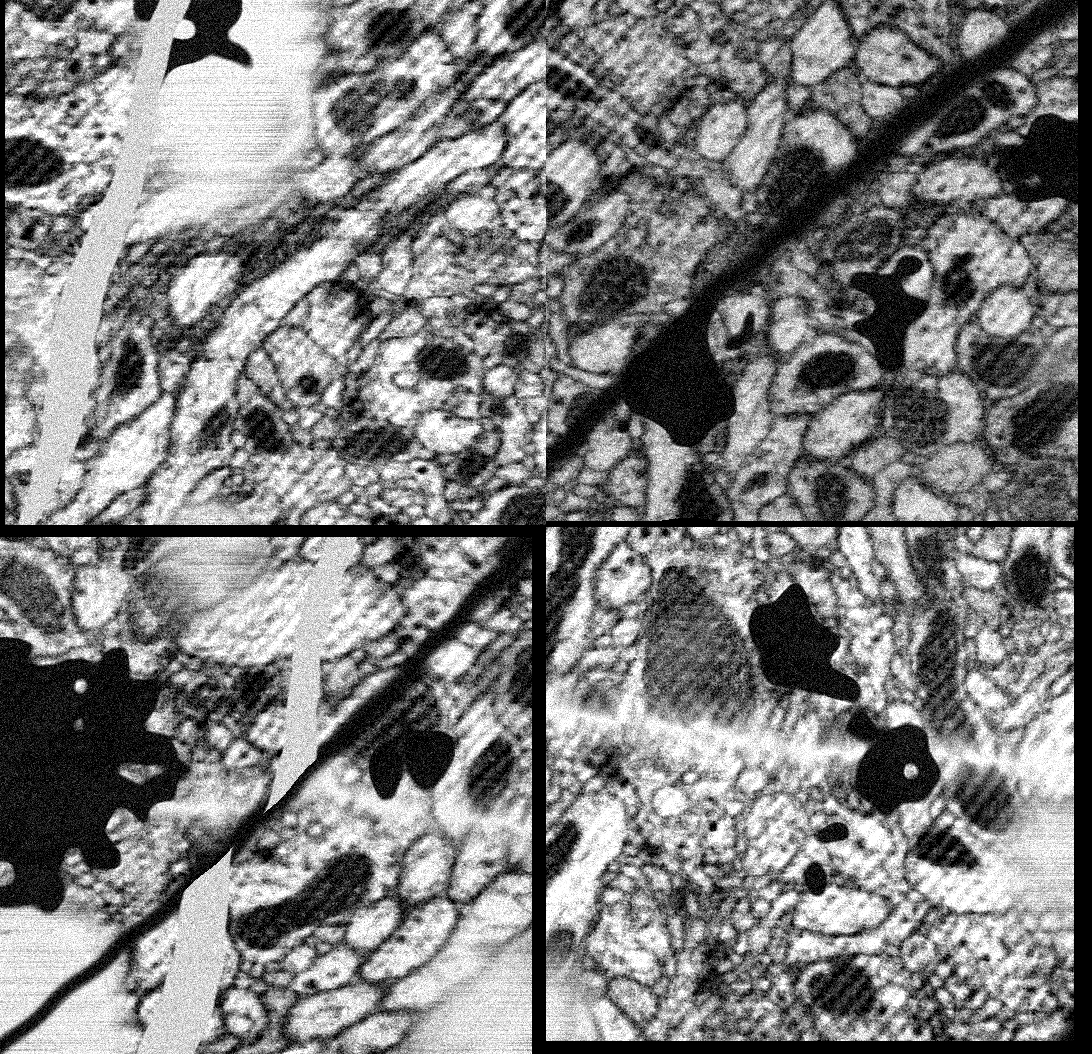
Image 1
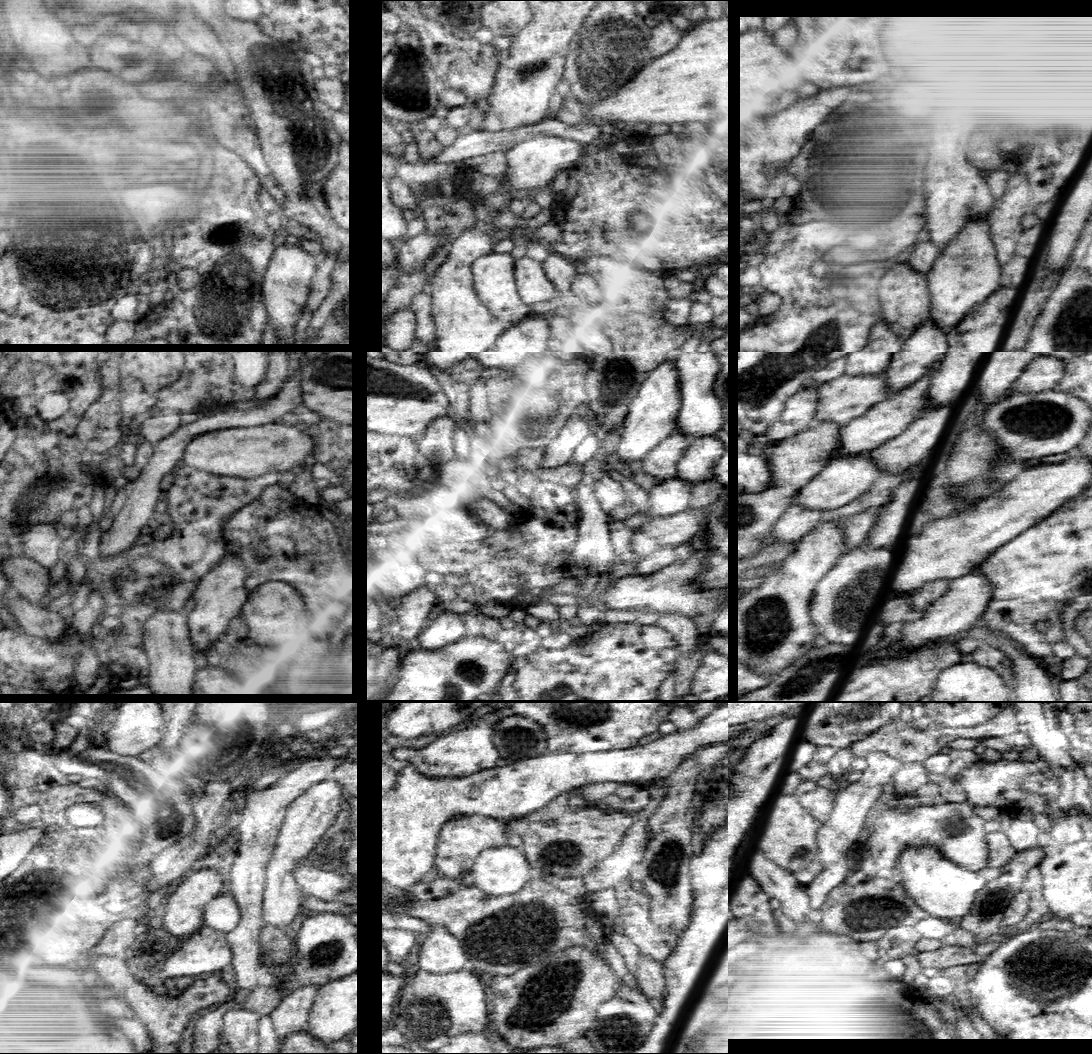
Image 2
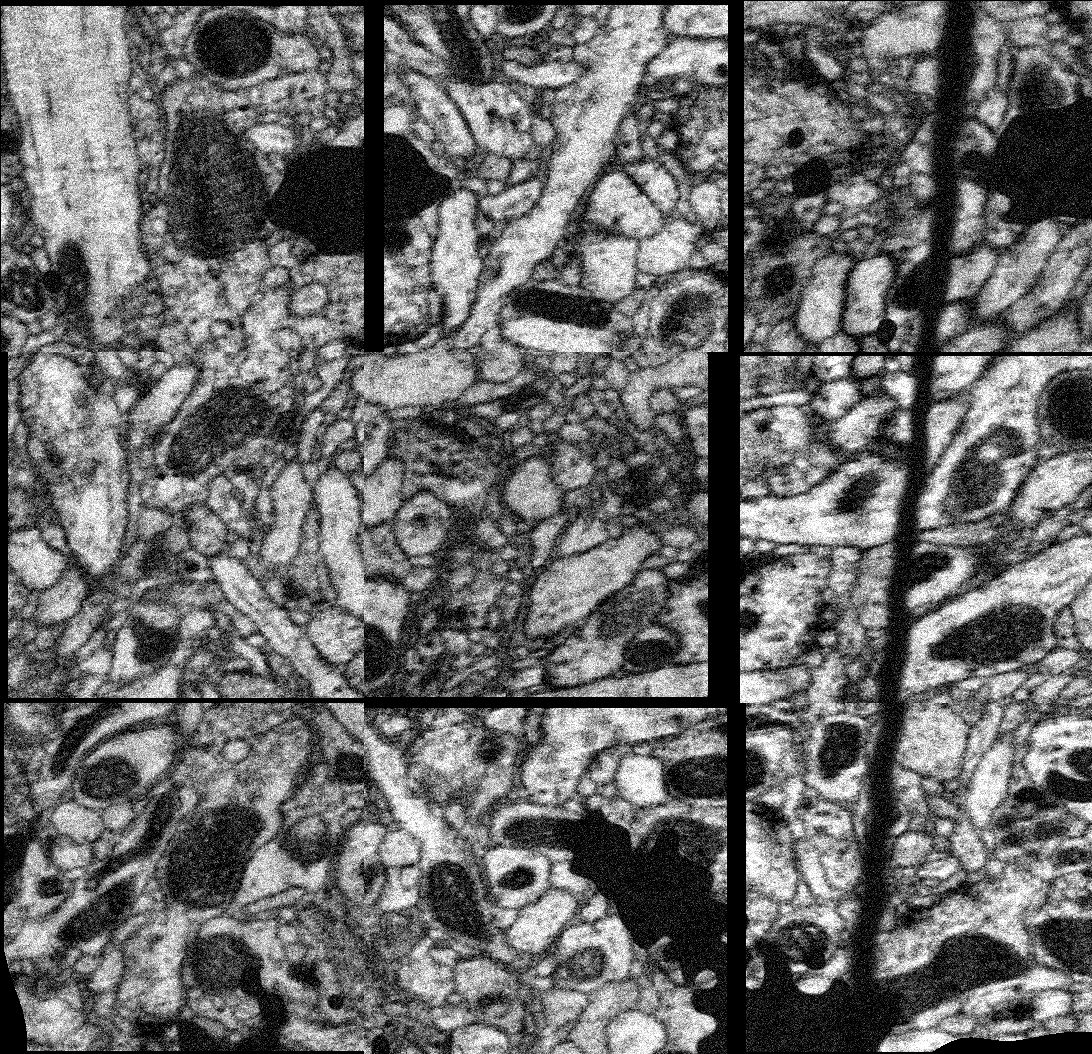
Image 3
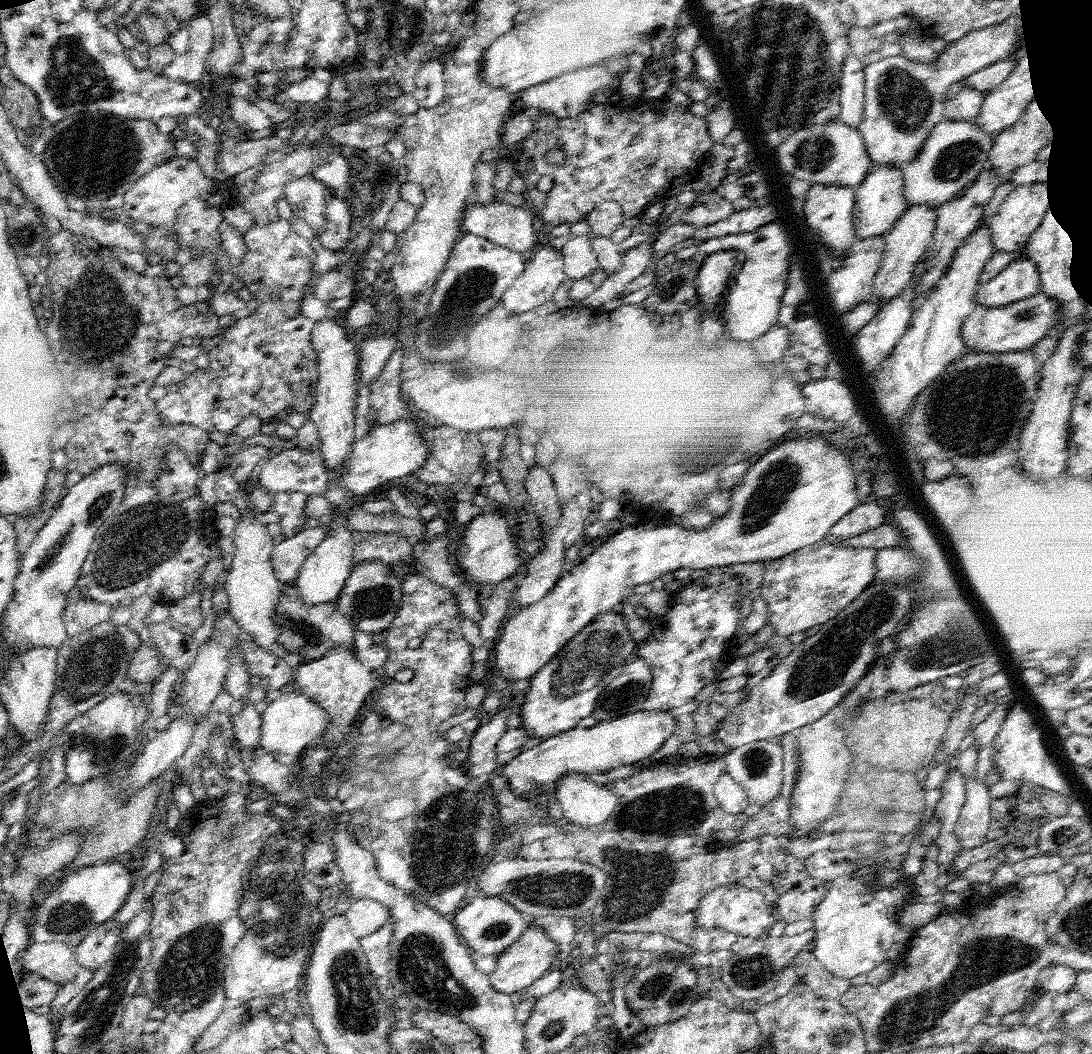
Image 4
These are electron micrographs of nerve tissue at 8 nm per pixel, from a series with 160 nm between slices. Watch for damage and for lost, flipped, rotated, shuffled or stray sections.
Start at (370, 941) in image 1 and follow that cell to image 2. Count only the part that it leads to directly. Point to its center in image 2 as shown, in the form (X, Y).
(870, 353)

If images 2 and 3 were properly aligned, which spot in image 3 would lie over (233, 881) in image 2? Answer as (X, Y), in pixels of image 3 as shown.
(405, 827)

